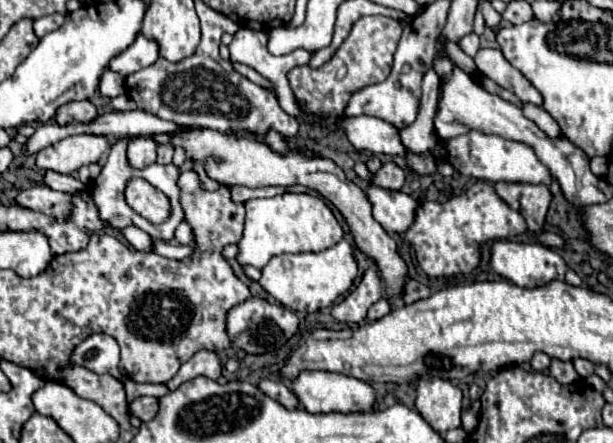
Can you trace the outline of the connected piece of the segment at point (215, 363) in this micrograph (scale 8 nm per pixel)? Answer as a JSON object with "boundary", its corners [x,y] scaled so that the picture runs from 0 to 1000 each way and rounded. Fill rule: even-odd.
{"boundary":[[[323,792],[310,815],[303,815],[290,833],[290,842],[271,865],[271,874],[277,883],[284,883],[297,865],[303,865],[303,860],[310,860],[316,851],[326,851],[326,847],[352,860],[359,851],[359,842],[362,842],[362,819],[359,819],[356,797],[349,797],[349,792]]]}

